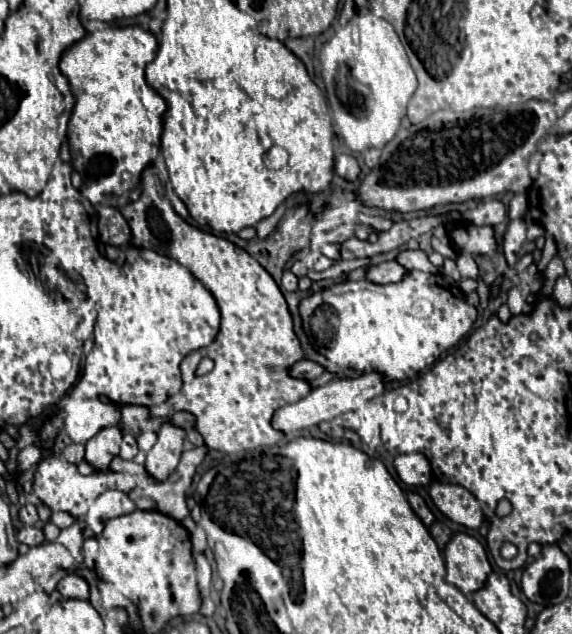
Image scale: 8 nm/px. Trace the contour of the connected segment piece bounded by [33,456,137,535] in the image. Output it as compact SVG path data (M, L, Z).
M51 456L51 458L43 458L37 464L35 476L33 476L33 494L45 504L49 506L53 512L69 512L71 516L75 516L77 520L87 523L87 526L99 535L105 526L106 522L101 522L95 516L95 502L97 496L101 496L107 490L121 490L121 492L131 492L135 488L135 478L131 474L121 474L121 472L111 472L111 470L97 470L90 476L81 476L77 472L77 466L59 458L59 456Z

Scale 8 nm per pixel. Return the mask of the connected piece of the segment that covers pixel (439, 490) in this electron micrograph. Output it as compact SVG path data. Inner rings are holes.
M435 482L429 488L429 496L435 502L435 506L453 522L465 528L473 528L473 530L481 526L483 510L477 498L463 486Z

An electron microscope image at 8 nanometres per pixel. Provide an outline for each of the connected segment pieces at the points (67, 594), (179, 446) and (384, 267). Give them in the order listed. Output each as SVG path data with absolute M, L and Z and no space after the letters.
M67 574L65 578L61 578L61 582L57 584L57 590L61 592L63 598L89 600L89 584L79 574Z
M169 422L161 426L159 438L155 446L147 452L147 460L143 464L153 480L163 482L177 468L183 452L183 438L185 438L185 430L171 426Z
M391 260L391 262L367 266L365 278L369 282L375 282L375 284L389 284L389 282L399 282L405 276L405 272L407 270L403 266L399 266L395 260Z

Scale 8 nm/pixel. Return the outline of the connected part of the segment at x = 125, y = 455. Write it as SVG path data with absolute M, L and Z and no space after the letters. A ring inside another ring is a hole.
M127 432L127 434L123 436L119 456L121 456L123 460L133 460L137 452L139 452L139 448L137 448L137 440L135 440L135 436L133 436L133 434L129 434L129 432Z

